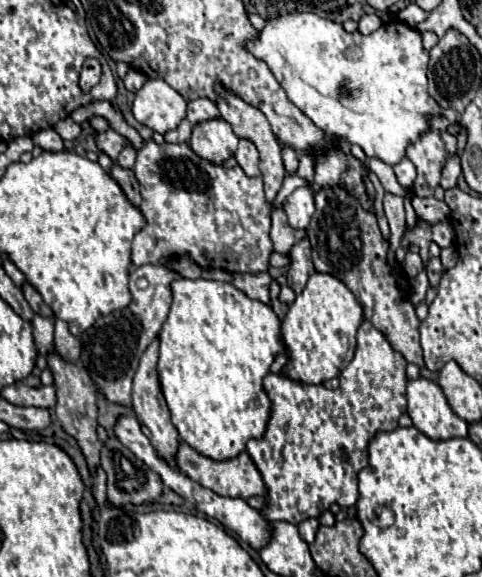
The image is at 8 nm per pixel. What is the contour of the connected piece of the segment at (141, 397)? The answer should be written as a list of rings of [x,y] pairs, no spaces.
[[[154,339],[146,353],[142,355],[140,359],[140,367],[134,375],[134,387],[132,387],[132,407],[134,407],[134,413],[136,413],[136,419],[142,427],[142,433],[150,439],[150,443],[154,445],[154,449],[158,451],[158,455],[162,459],[166,459],[170,465],[176,465],[174,463],[174,453],[176,453],[176,447],[178,447],[178,435],[176,435],[176,427],[172,427],[172,421],[168,417],[168,405],[164,403],[164,395],[160,391],[160,379],[158,379],[158,371],[156,371],[156,363],[158,363],[158,339]]]

